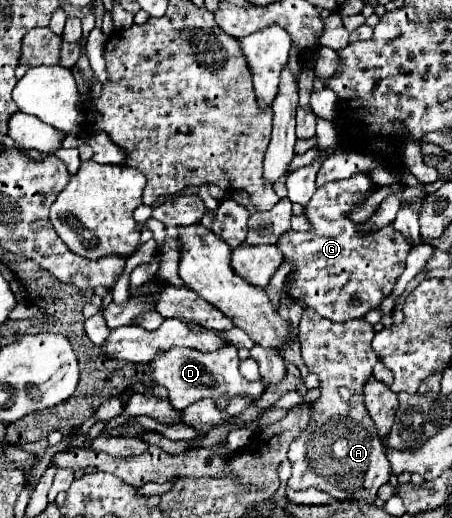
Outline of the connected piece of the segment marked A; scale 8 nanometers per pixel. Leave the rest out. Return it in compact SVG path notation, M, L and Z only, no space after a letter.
M310 308L304 310L298 340L308 370L316 372L320 378L322 396L312 404L308 428L290 444L288 460L292 462L292 476L286 488L318 488L328 492L334 500L374 502L378 488L388 484L392 470L362 396L362 386L372 376L372 368L378 360L370 346L372 336L372 324L364 318L334 324Z

